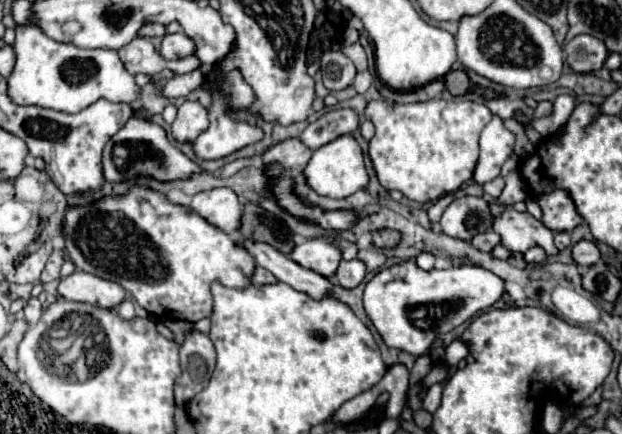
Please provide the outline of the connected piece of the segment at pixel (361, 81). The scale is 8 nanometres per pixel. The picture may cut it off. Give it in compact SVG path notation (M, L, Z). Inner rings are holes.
M368 70L356 74L356 78L354 78L354 88L358 90L358 94L364 94L364 92L370 88L370 84L372 84L372 74L370 74Z

